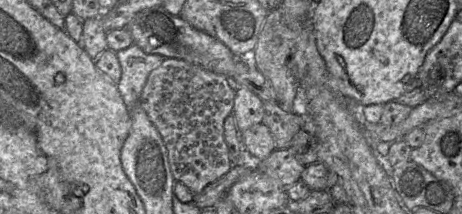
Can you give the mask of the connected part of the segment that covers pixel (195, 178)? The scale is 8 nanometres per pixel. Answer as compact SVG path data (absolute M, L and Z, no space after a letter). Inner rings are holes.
M168 58L150 72L140 104L167 148L171 172L193 195L231 168L224 140L224 121L232 113L236 86L224 75L183 60Z

